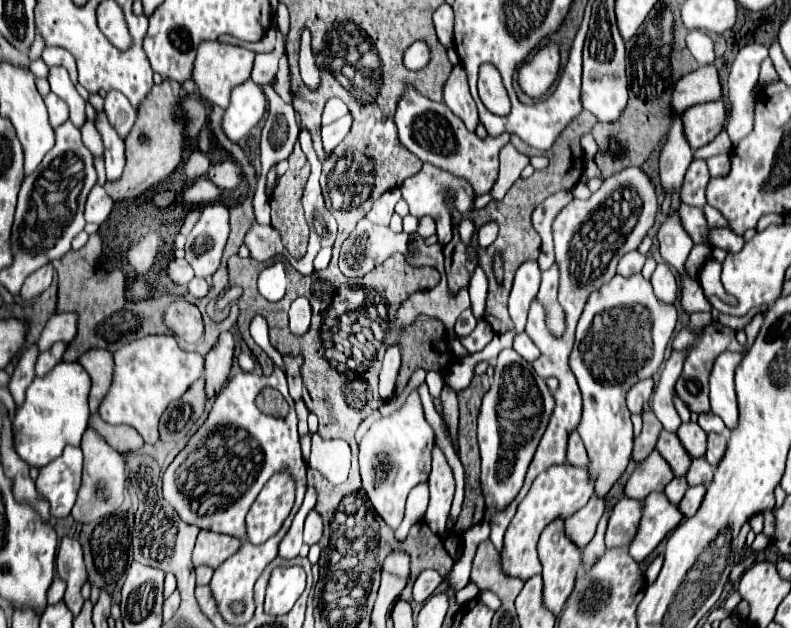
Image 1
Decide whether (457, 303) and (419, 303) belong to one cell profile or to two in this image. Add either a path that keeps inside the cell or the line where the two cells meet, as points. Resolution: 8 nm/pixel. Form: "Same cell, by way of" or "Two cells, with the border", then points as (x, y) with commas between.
Same cell, by way of (438, 309)

